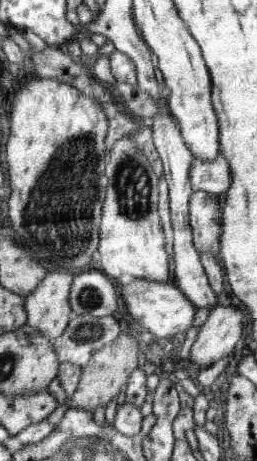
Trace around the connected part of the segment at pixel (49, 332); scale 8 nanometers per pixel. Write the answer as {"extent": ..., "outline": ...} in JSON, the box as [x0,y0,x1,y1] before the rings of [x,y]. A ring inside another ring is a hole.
{"extent":[25,273,73,342],"outline":[[[49,273],[35,291],[25,296],[26,323],[41,330],[51,342],[65,331],[73,318],[70,305],[73,283],[73,275],[69,273]]]}

